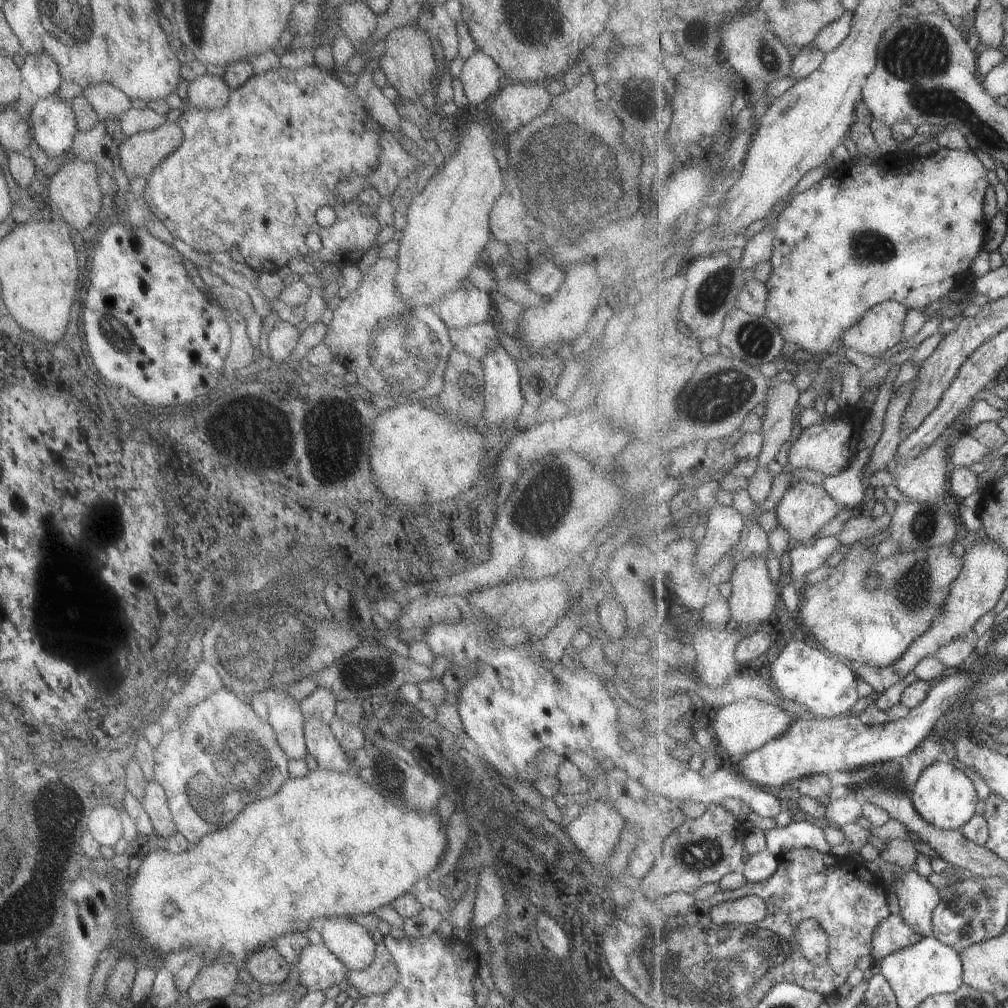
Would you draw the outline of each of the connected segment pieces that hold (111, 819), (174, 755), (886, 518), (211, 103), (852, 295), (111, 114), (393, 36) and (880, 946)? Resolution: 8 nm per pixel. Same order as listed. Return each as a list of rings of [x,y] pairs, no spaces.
[[[97,806],[87,816],[87,830],[99,846],[113,847],[122,837],[119,810],[112,806]]]
[[[227,688],[215,689],[205,700],[193,704],[183,724],[163,732],[159,744],[152,748],[153,780],[166,796],[172,827],[191,845],[203,835],[225,828],[247,804],[278,792],[290,778],[287,762],[287,756],[279,749],[275,732],[267,720],[261,720],[249,705]]]
[[[884,512],[881,517],[871,518],[869,513],[862,513],[861,516],[849,518],[843,524],[843,528],[837,534],[837,540],[842,545],[849,547],[855,542],[867,540],[871,536],[881,534],[885,528],[890,528],[892,524],[892,516]]]
[[[205,73],[187,83],[185,96],[189,108],[216,109],[227,101],[229,88],[221,76],[216,78]]]
[[[941,148],[931,156],[913,157],[912,160],[907,158],[907,161],[904,161],[902,157],[900,159],[897,157],[896,160],[893,154],[888,154],[882,156],[877,164],[855,163],[851,170],[839,170],[835,176],[827,176],[809,190],[794,196],[785,209],[779,213],[771,260],[772,273],[765,283],[769,288],[767,315],[781,332],[781,336],[787,340],[789,351],[794,351],[796,347],[799,347],[813,356],[825,354],[835,342],[842,340],[845,332],[849,328],[854,328],[855,324],[858,324],[859,320],[871,311],[871,308],[887,300],[901,302],[909,309],[924,309],[931,306],[935,300],[961,287],[964,283],[963,279],[970,275],[969,270],[973,260],[979,256],[979,252],[985,246],[987,220],[985,220],[983,204],[985,204],[985,194],[991,186],[987,174],[989,174],[987,168],[972,150]]]
[[[111,83],[89,85],[82,90],[82,95],[99,121],[119,118],[127,109],[131,108],[130,98],[127,98]]]
[[[404,26],[389,30],[383,40],[385,51],[377,58],[377,66],[383,72],[386,84],[397,91],[398,101],[418,100],[425,92],[425,88],[433,82],[437,70],[429,38],[424,32]]]
[[[891,914],[875,930],[872,955],[878,963],[899,950],[915,946],[925,938],[918,929],[911,928],[900,914]]]

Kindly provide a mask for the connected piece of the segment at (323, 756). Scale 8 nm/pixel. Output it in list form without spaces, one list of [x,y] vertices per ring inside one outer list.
[[[307,716],[302,725],[302,732],[307,753],[313,757],[317,768],[334,772],[350,771],[343,750],[327,725],[315,720],[313,716]]]

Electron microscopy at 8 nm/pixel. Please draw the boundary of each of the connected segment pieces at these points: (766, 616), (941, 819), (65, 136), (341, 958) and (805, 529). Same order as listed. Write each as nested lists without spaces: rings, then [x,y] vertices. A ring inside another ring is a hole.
[[[747,556],[740,560],[732,568],[729,582],[731,592],[727,600],[731,620],[744,627],[759,626],[762,622],[773,621],[773,614],[780,596],[775,584],[773,584],[773,580],[769,578],[769,570],[767,570],[765,558],[762,556]]]
[[[944,760],[933,762],[921,772],[917,784],[913,786],[911,799],[915,809],[925,820],[943,830],[960,830],[977,815],[977,790],[971,778]]]
[[[55,92],[37,99],[27,114],[33,140],[41,152],[47,158],[62,158],[63,152],[70,150],[77,131],[68,103],[61,102],[58,92]]]
[[[327,918],[320,935],[324,948],[347,972],[363,970],[373,961],[376,943],[365,929],[352,920]]]
[[[798,474],[798,481],[786,489],[783,497],[777,503],[775,511],[778,522],[788,532],[790,541],[801,542],[801,540],[816,540],[819,532],[839,516],[841,509],[834,497],[823,488],[823,482],[810,484]]]

